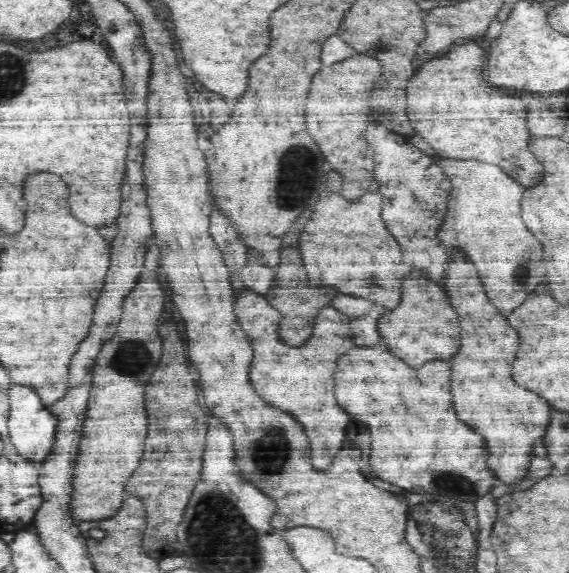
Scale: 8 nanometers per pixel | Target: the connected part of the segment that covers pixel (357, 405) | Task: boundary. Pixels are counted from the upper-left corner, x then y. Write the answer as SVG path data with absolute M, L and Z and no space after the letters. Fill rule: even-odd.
M360 347L350 349L340 361L336 371L336 399L342 409L356 415L362 423L366 423L372 431L374 453L370 457L370 465L374 473L386 481L396 483L414 493L432 493L438 497L456 497L463 503L476 503L481 497L489 496L496 485L496 473L490 469L490 449L484 435L476 433L470 425L458 419L458 413L452 405L450 393L450 365L444 359L432 359L422 367L412 367L406 361L388 353L386 347ZM368 375L384 375L390 377L390 383L378 381L378 377L370 379Z

